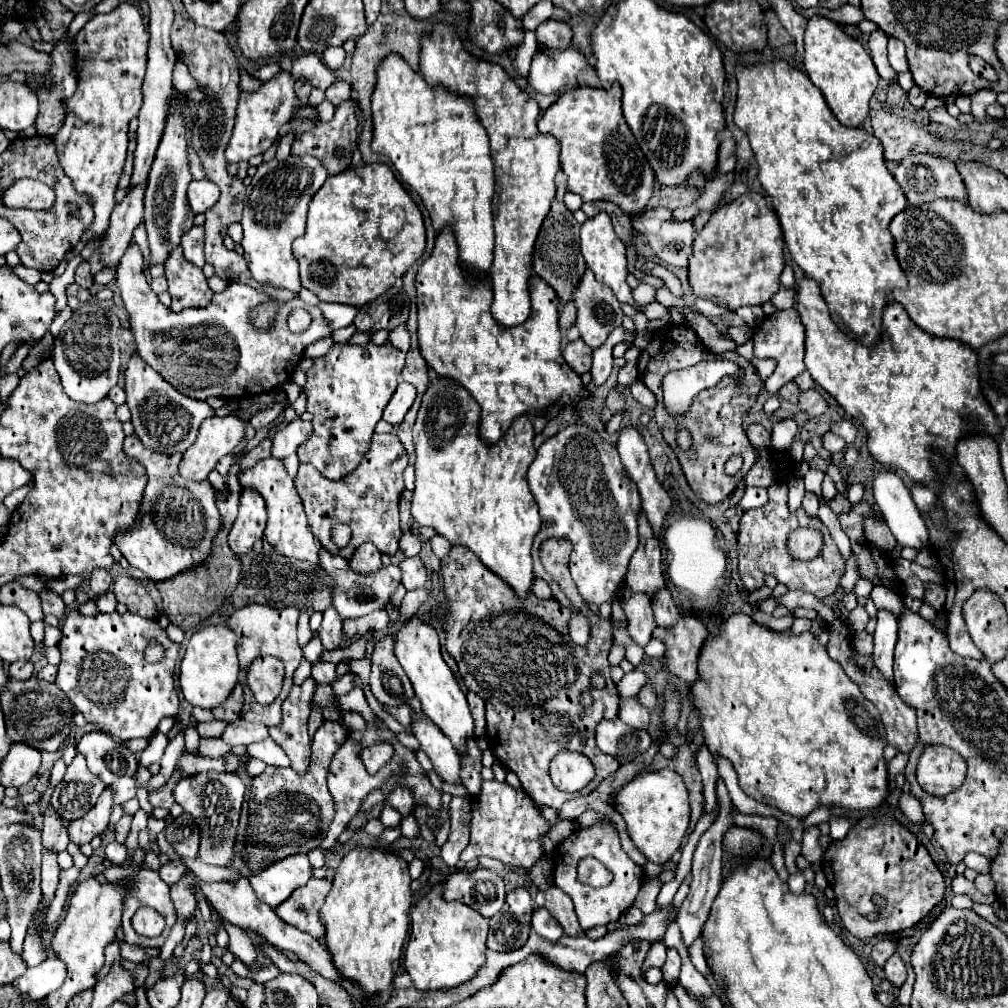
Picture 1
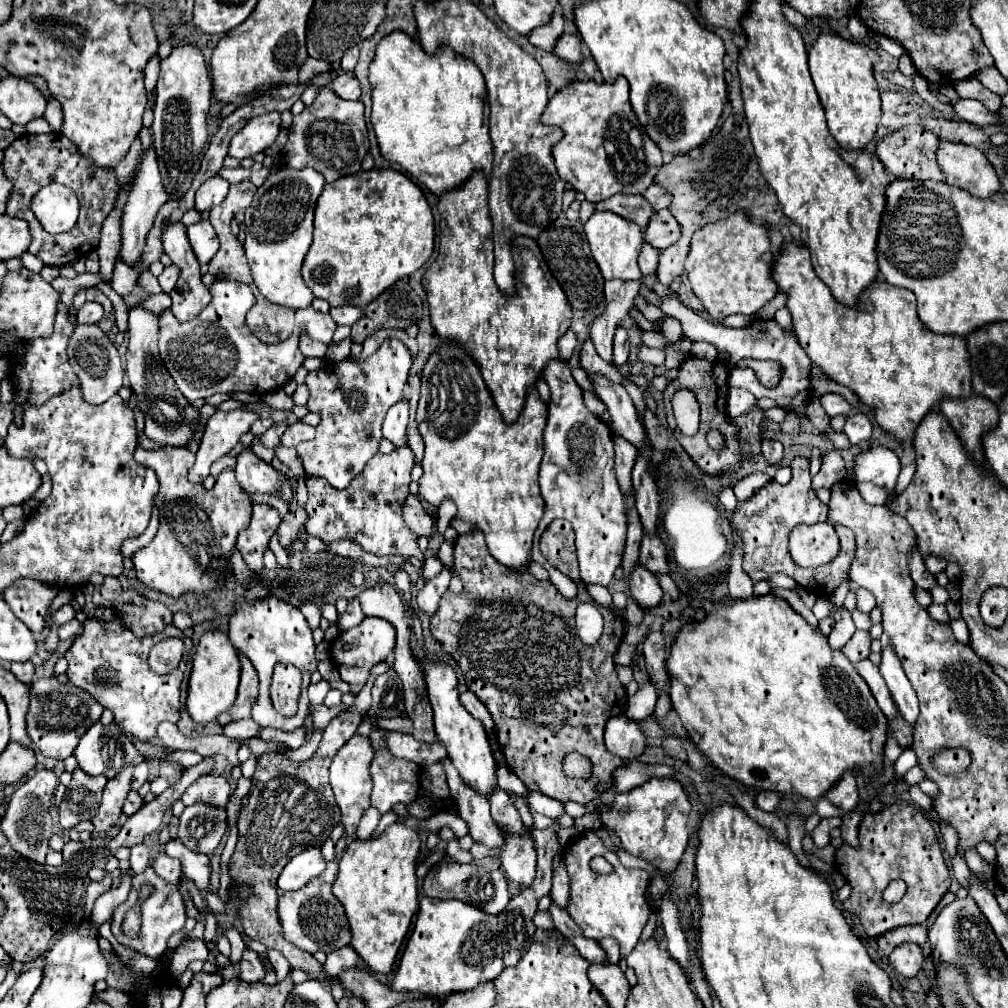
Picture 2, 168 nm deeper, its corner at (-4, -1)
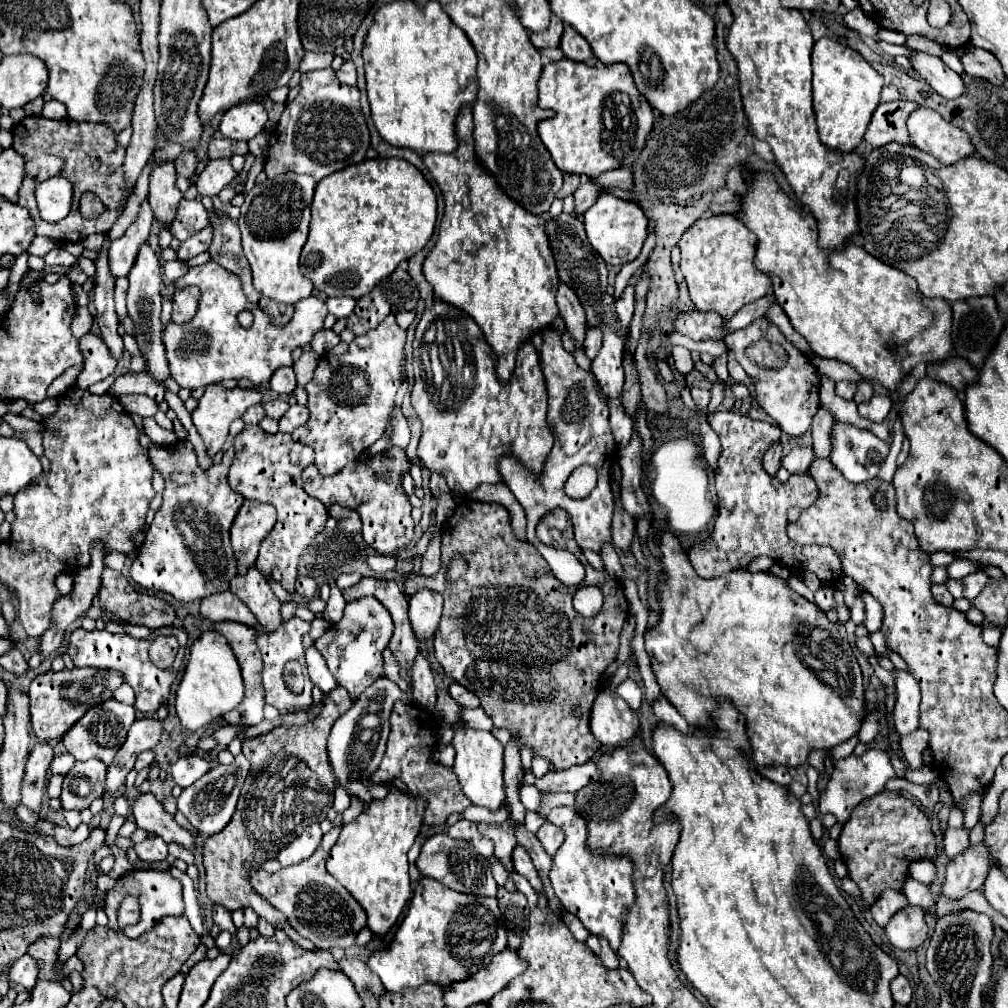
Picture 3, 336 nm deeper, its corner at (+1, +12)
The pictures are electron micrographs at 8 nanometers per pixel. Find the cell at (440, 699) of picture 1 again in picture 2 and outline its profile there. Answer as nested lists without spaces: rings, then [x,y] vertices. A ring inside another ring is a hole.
[[[434,661],[422,663],[424,667],[424,675],[426,675],[426,685],[428,685],[428,697],[434,709],[434,729],[436,729],[436,737],[438,741],[448,749],[448,759],[452,761],[452,765],[458,769],[460,777],[464,779],[464,783],[468,787],[472,787],[478,795],[482,797],[490,797],[492,791],[496,789],[496,771],[498,765],[494,761],[484,725],[480,725],[480,721],[476,721],[460,703],[458,699],[458,681],[454,671],[448,665],[438,665]]]

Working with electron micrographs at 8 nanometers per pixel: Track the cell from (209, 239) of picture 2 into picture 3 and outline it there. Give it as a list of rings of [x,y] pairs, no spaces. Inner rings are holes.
[[[181,200],[173,228],[171,228],[173,236],[183,242],[189,236],[205,230],[207,226],[211,226],[211,222],[209,222],[207,208],[201,202],[199,200]]]

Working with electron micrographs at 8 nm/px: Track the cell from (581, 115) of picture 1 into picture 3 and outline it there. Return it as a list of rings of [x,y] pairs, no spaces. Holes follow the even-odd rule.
[[[565,58],[551,62],[539,78],[539,106],[555,110],[555,118],[541,120],[537,126],[555,166],[567,174],[587,174],[591,180],[607,170],[633,166],[655,122],[651,106],[639,96],[625,64],[595,68]]]

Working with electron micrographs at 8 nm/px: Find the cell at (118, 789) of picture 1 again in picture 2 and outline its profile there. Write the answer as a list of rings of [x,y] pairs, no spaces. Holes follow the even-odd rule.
[[[140,763],[134,767],[134,777],[132,777],[132,789],[138,791],[148,779],[148,765],[146,763]]]

